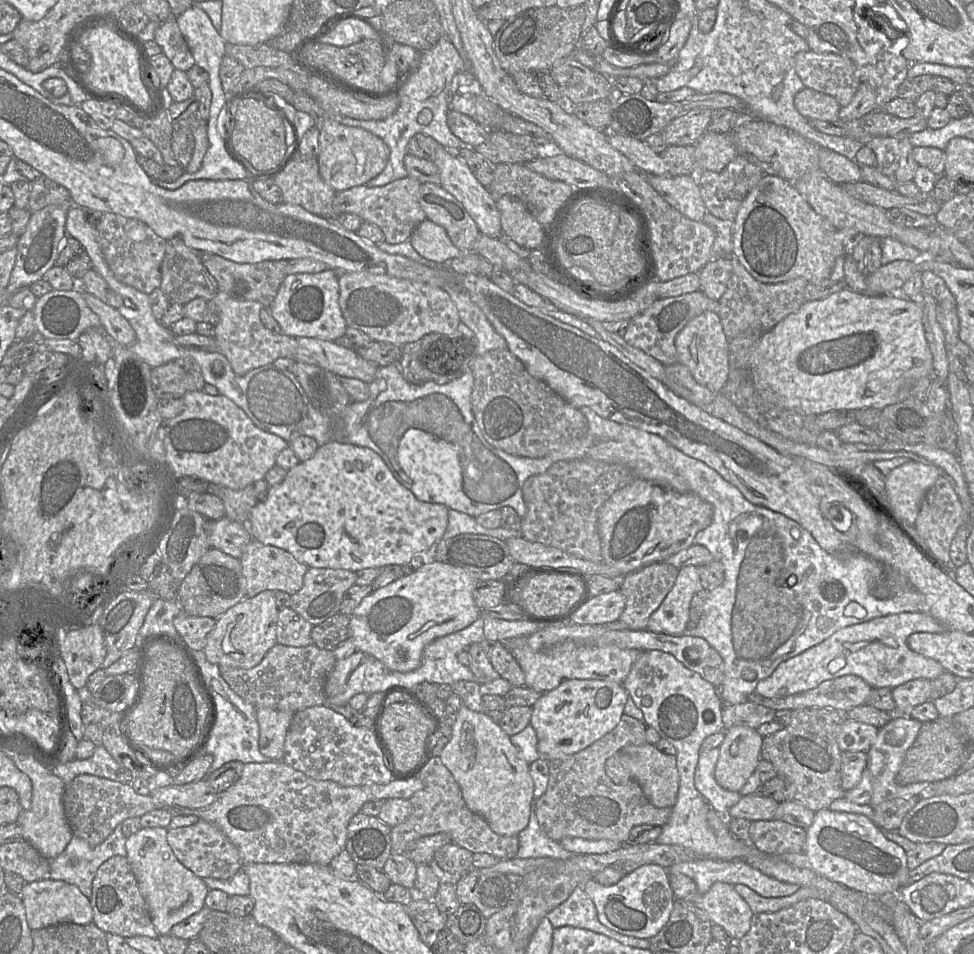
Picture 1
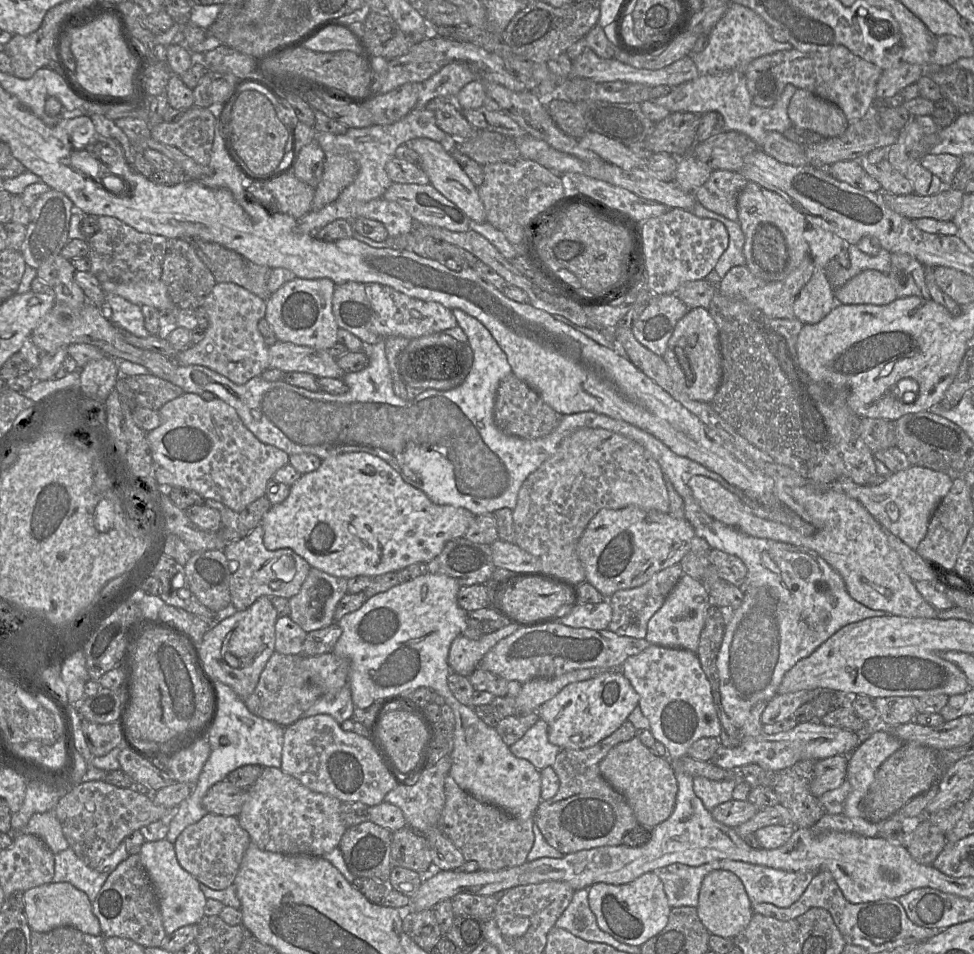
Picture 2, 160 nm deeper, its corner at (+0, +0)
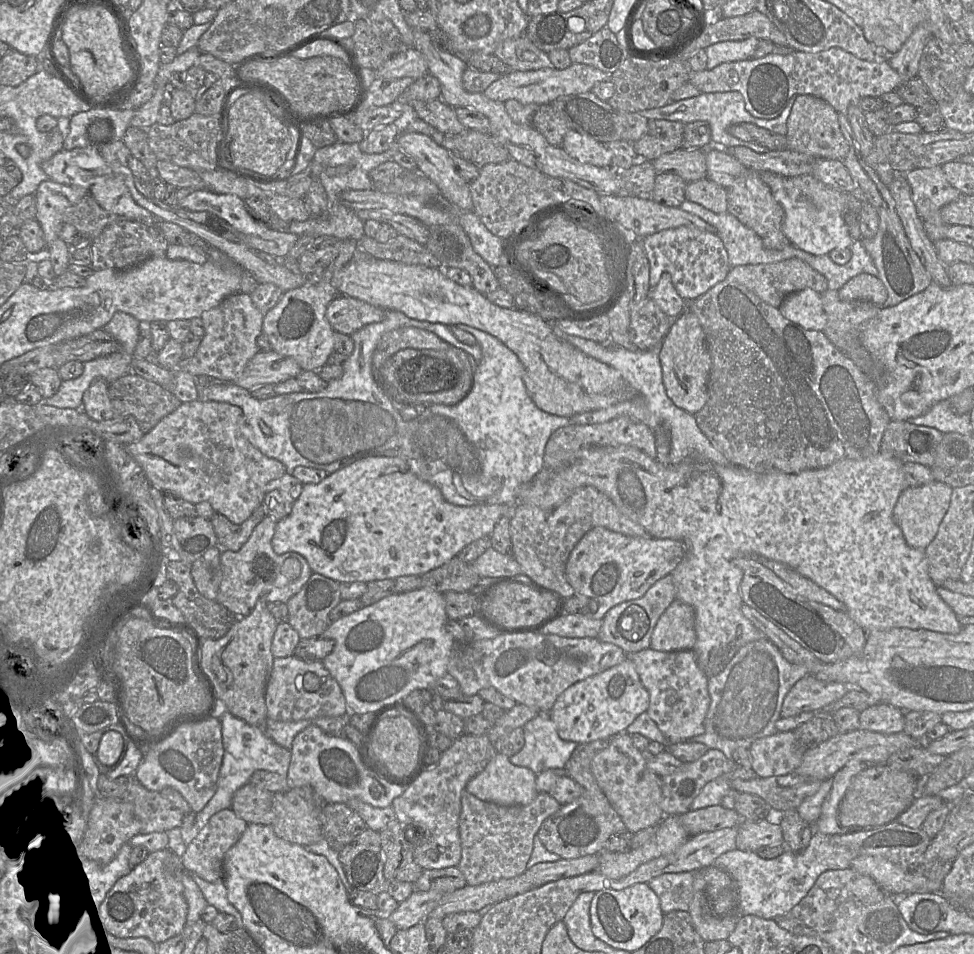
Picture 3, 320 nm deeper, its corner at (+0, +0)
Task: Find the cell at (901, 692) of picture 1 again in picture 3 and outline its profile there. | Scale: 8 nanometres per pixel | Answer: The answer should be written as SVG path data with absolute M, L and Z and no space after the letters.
M876 703L859 714L859 729L892 734L903 731L904 711L886 703Z

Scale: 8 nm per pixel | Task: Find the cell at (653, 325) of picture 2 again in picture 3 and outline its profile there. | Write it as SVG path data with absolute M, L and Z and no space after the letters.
M647 298L630 316L629 337L635 349L646 351L661 343L675 319L667 316L652 299Z

